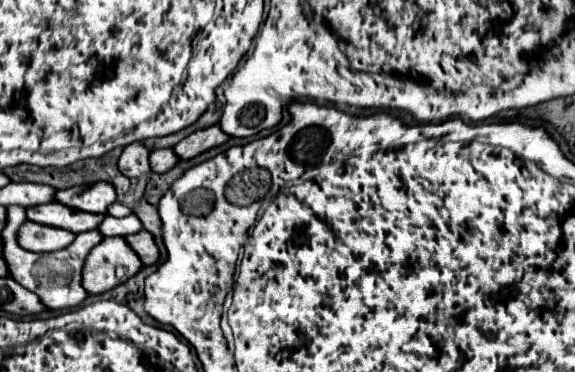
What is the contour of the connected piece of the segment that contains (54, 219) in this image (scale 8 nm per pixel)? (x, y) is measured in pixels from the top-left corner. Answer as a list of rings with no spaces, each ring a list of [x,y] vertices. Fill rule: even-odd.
[[[53,201],[45,203],[45,205],[29,207],[25,213],[27,213],[27,219],[33,223],[65,229],[75,235],[97,229],[97,223],[101,223],[101,219],[103,219],[103,215],[89,215],[83,211],[73,211],[73,209],[69,209],[61,203],[53,203]]]

